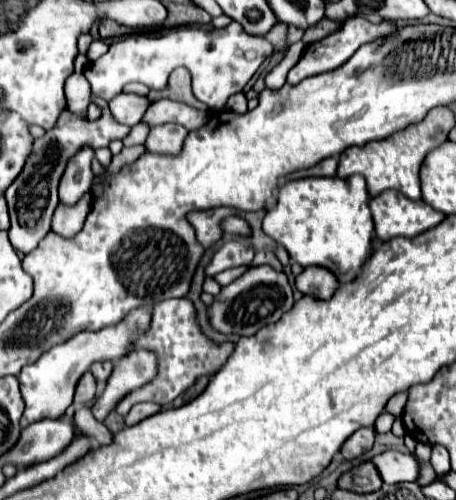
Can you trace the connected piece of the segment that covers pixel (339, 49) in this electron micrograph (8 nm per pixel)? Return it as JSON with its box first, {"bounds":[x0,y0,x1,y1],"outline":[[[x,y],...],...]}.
{"bounds":[286,16,396,84],"outline":[[[354,16],[354,18],[348,18],[336,32],[328,34],[326,38],[322,38],[320,42],[312,42],[304,48],[304,54],[300,56],[298,64],[288,72],[288,78],[286,82],[288,84],[298,84],[302,82],[304,78],[308,76],[314,76],[314,74],[322,74],[322,72],[328,72],[328,70],[334,70],[338,66],[342,66],[354,52],[358,46],[370,42],[370,40],[376,40],[378,36],[384,36],[384,34],[392,34],[392,30],[396,30],[396,26],[392,22],[380,22],[380,24],[372,24],[368,22],[366,18],[362,16]]]}

